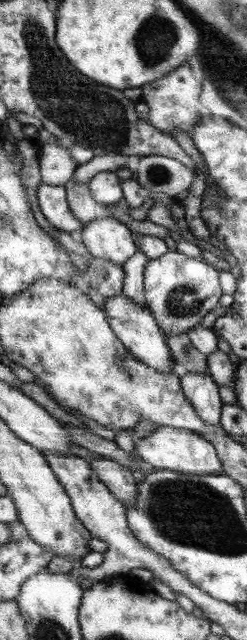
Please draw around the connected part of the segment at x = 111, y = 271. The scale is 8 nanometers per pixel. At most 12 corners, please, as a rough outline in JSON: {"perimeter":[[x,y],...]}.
{"perimeter":[[95,257],[86,273],[105,299],[123,292],[122,266]]}

